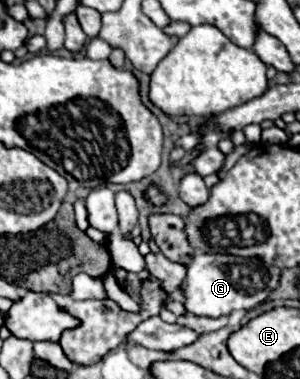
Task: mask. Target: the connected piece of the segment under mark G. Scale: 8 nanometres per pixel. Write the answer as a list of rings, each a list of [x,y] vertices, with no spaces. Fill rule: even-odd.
[[[199,252],[187,266],[187,278],[183,282],[183,306],[195,316],[219,318],[233,310],[251,310],[261,304],[271,290],[279,284],[279,270],[267,268],[257,258],[245,260],[231,254],[205,254]]]

